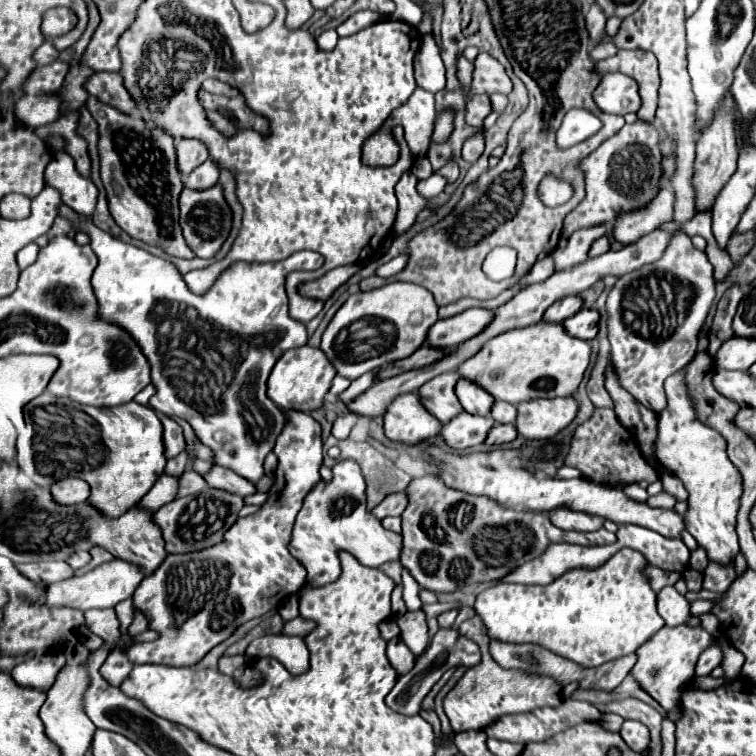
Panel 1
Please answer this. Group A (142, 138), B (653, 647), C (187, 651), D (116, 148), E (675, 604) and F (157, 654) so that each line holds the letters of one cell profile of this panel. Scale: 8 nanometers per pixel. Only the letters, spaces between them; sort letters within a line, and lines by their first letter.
A D
B
C F
E

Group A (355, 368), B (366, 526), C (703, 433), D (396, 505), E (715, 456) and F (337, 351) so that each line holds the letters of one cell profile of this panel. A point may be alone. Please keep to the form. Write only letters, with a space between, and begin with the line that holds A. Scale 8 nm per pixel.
A F
B
C E
D

